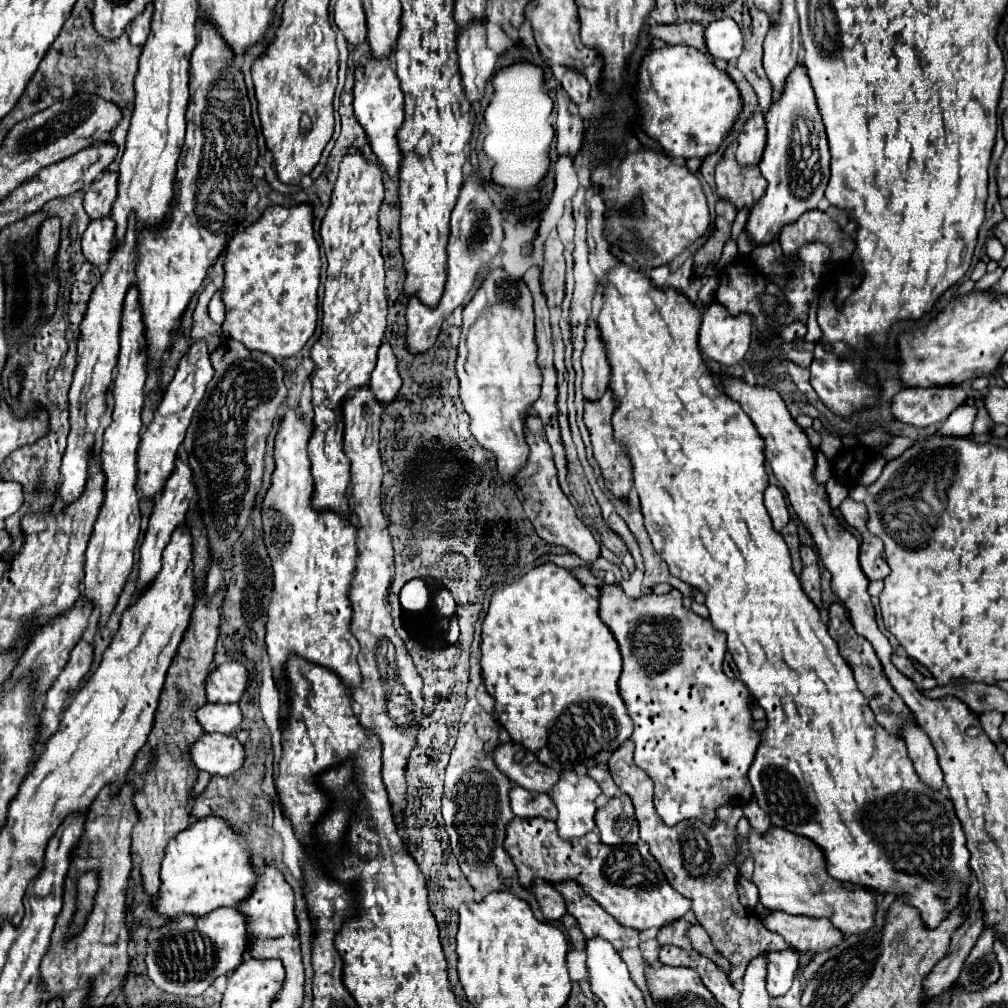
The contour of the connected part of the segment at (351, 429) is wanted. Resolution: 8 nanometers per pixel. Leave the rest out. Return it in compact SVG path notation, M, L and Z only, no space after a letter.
M388 339L382 341L380 351L378 351L378 363L372 371L370 377L370 387L360 387L348 393L348 397L342 403L342 417L344 417L344 451L350 459L350 483L352 483L352 507L358 515L358 561L356 561L356 571L354 579L350 583L350 603L352 603L352 621L350 621L350 631L360 643L360 653L358 653L358 667L362 673L362 683L356 689L350 689L352 701L360 705L360 721L366 727L372 727L374 733L382 741L382 779L390 795L390 803L396 815L400 815L406 807L406 763L408 755L416 745L416 733L422 721L422 679L412 663L412 657L408 655L404 641L398 637L394 625L392 625L392 615L390 615L390 605L388 605L388 587L394 577L394 553L392 553L392 541L388 533L388 523L382 515L382 499L380 499L380 483L382 483L382 461L378 453L378 427L380 427L380 415L382 415L382 405L388 405L400 391L402 379L398 375L396 367L396 357L390 349Z

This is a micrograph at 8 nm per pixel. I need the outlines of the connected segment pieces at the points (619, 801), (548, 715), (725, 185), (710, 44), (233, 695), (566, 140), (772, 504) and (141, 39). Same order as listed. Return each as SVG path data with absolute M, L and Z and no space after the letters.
M628 795L610 799L596 811L596 827L600 831L600 843L622 845L638 841L638 821Z
M544 563L544 565L528 571L522 579L496 589L490 597L490 607L488 607L486 619L482 623L480 649L482 649L482 677L484 677L486 691L494 697L494 711L498 715L498 723L508 731L512 743L520 745L524 751L534 753L542 765L548 765L548 767L556 769L558 773L574 771L578 775L586 775L586 771L590 767L594 767L598 763L606 763L610 759L610 755L632 735L632 719L618 693L618 677L622 671L622 659L620 659L616 639L612 637L610 629L598 617L598 599L590 597L584 591L582 583L578 579L574 579L570 571L566 571L554 563Z
M736 143L728 145L716 165L716 191L718 197L736 205L736 209L752 207L766 189L766 179L758 167L744 169L736 157Z
M728 17L712 21L704 29L704 43L706 43L706 53L712 55L714 59L736 61L742 53L740 27L736 25L736 21Z
M230 661L216 667L206 679L208 703L238 703L246 691L248 671L242 663Z
M562 89L556 91L556 149L558 155L574 157L584 139L584 121L578 113L578 105L564 95Z
M770 485L766 489L766 497L764 497L764 505L770 513L770 519L772 519L772 525L776 531L780 531L788 521L788 507L786 507L786 499L784 499L784 493L776 487L776 485Z
M148 5L148 7L144 9L144 13L140 13L140 15L132 21L130 31L128 31L128 39L130 39L130 43L132 43L132 45L142 47L142 45L146 43L146 37L148 37L148 33L150 33L152 11L154 11L154 9L152 9L152 5Z

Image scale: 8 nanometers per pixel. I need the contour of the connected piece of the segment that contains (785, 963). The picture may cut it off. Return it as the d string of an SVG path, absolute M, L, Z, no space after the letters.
M784 949L784 951L766 951L768 953L768 977L766 989L772 997L784 995L798 971L798 951Z

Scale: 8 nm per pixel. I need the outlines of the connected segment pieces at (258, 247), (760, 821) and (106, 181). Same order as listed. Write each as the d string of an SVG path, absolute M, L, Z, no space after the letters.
M268 207L262 217L230 239L224 259L224 285L222 303L226 307L226 321L222 323L224 335L244 343L250 351L262 351L272 357L294 357L306 341L314 335L318 317L318 283L320 283L320 251L312 231L312 207Z
M750 799L750 801L742 807L742 811L744 811L746 819L750 821L752 829L756 829L756 831L764 833L764 831L768 831L768 829L772 827L772 823L770 823L768 815L766 815L758 805L756 805L756 799Z
M104 171L90 185L90 189L84 195L84 209L92 221L110 217L112 203L116 199L116 185L118 185L118 175L110 171Z

